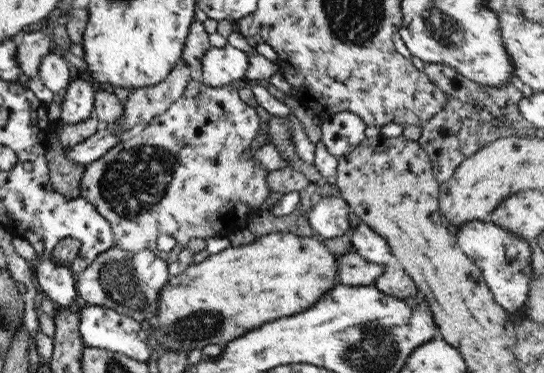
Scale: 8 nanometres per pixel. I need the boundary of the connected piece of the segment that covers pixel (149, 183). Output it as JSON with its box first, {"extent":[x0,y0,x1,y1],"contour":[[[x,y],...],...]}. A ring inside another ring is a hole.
{"extent":[81,76,271,264],"contour":[[[194,76],[189,82],[187,83],[187,86],[185,87],[185,90],[183,91],[183,94],[171,104],[171,106],[159,116],[156,116],[150,123],[148,123],[147,126],[142,127],[138,129],[135,133],[132,133],[131,136],[128,138],[125,138],[123,141],[117,143],[111,150],[108,150],[99,160],[95,160],[95,162],[92,162],[91,164],[86,165],[85,172],[83,173],[83,180],[81,180],[81,198],[85,198],[85,200],[89,201],[89,203],[93,204],[95,206],[95,209],[97,209],[97,212],[107,220],[111,224],[111,229],[113,230],[113,236],[115,237],[115,247],[131,252],[140,252],[141,250],[147,249],[150,252],[153,252],[155,256],[158,258],[161,258],[162,260],[165,260],[168,264],[178,261],[178,255],[183,251],[185,248],[188,247],[189,242],[192,238],[208,238],[210,236],[221,236],[221,237],[227,237],[228,234],[231,234],[232,232],[245,229],[247,228],[247,222],[249,222],[249,218],[253,216],[253,212],[259,212],[261,209],[261,204],[263,204],[266,199],[269,197],[271,193],[271,189],[267,187],[267,178],[266,174],[268,173],[268,170],[265,170],[264,168],[261,168],[258,166],[259,162],[256,162],[254,160],[254,154],[257,152],[257,149],[255,151],[251,151],[251,142],[257,138],[257,133],[259,132],[259,122],[261,120],[259,119],[259,115],[257,115],[257,111],[255,111],[255,108],[253,108],[251,105],[247,104],[246,102],[242,101],[242,97],[239,96],[238,89],[233,85],[233,83],[228,84],[227,86],[222,87],[210,87],[209,85],[202,84],[201,81],[199,81],[199,78],[197,76]],[[159,234],[169,234],[169,236],[173,236],[175,238],[177,244],[171,250],[171,252],[161,252],[161,250],[157,249],[157,236]]]}

